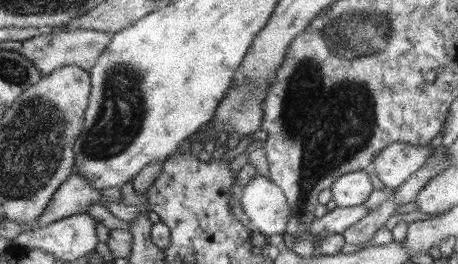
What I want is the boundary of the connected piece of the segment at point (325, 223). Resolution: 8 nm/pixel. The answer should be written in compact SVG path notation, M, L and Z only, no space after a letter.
M363 204L352 207L336 207L322 217L315 218L311 224L311 231L318 234L322 230L327 230L327 232L341 235L345 229L359 222L359 219L365 218L369 212L369 208Z

